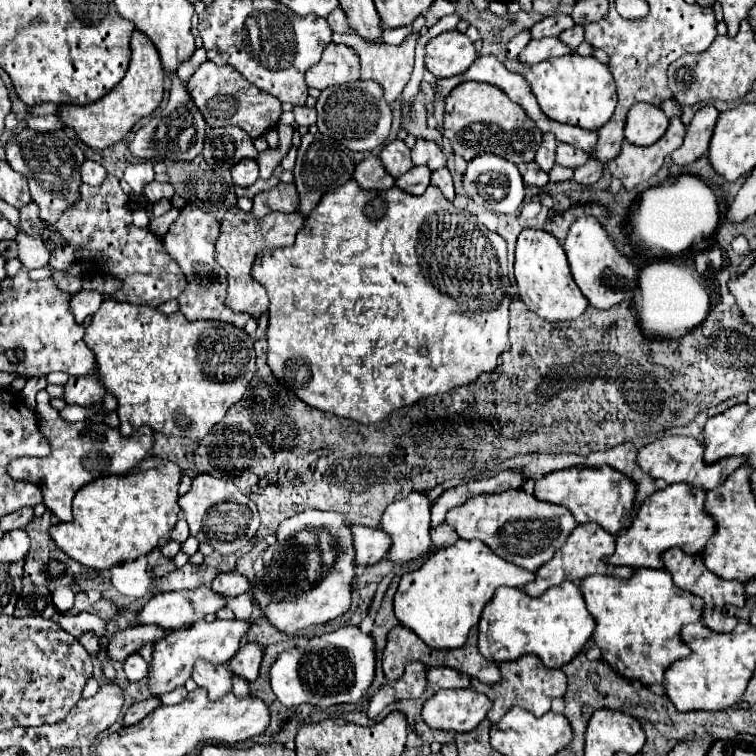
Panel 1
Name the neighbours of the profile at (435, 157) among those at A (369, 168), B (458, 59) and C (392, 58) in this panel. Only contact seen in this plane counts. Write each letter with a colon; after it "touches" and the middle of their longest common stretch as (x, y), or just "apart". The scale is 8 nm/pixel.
A: apart
B: apart
C: apart

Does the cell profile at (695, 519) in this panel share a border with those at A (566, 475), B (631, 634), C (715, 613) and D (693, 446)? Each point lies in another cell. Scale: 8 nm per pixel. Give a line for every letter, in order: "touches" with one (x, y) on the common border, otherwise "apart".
A: touches (628, 527)
B: touches (649, 567)
C: touches (680, 548)
D: touches (688, 484)

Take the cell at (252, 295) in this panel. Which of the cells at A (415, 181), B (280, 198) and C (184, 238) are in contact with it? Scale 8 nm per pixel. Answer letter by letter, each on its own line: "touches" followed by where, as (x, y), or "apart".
A: apart
B: touches (271, 212)
C: touches (227, 280)

